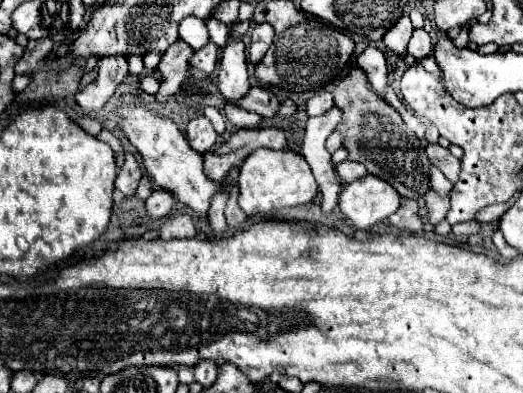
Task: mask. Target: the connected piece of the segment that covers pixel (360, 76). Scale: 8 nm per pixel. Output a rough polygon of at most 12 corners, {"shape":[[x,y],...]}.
{"shape":[[363,70],[337,84],[349,160],[403,198],[429,192],[431,162]]}

